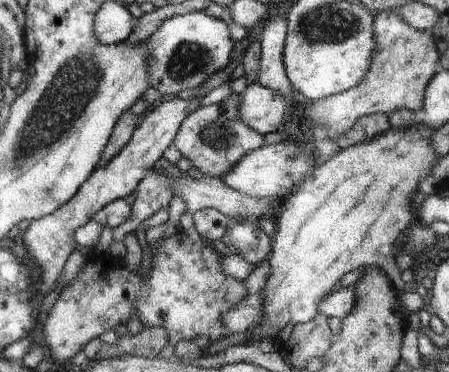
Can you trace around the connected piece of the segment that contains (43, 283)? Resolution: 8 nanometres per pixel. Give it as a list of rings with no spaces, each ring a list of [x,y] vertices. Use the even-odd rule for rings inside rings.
[[[177,97],[148,110],[140,118],[130,144],[114,160],[99,169],[96,168],[79,192],[66,205],[60,206],[58,210],[46,217],[31,222],[24,234],[24,248],[20,248],[20,251],[26,251],[38,264],[38,268],[44,272],[37,287],[38,296],[43,297],[44,294],[52,292],[61,280],[63,269],[66,268],[71,254],[75,252],[77,245],[75,233],[79,226],[86,225],[98,210],[102,210],[112,200],[126,198],[128,194],[134,192],[134,188],[140,184],[146,172],[154,168],[154,164],[162,158],[164,150],[174,142],[174,136],[178,128],[182,128],[183,121],[199,108],[198,103],[198,99],[183,100]]]

